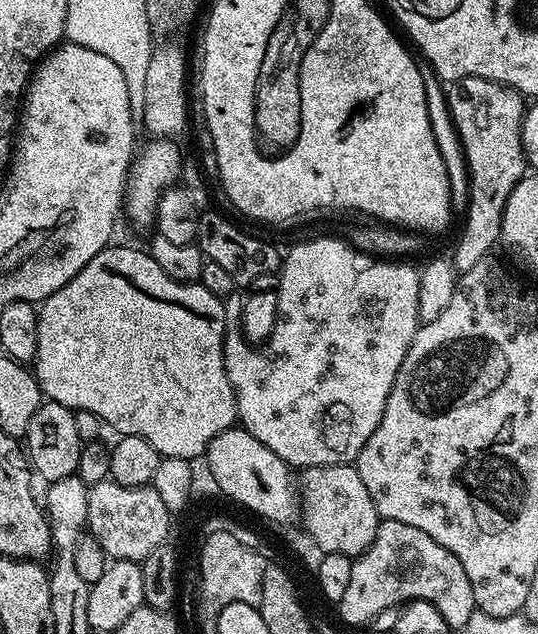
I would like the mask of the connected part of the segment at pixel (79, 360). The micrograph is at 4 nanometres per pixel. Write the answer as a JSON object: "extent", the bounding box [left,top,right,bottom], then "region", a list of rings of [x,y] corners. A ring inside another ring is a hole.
{"extent":[35,245,238,460],"region":[[[116,245],[104,247],[95,257],[91,257],[91,261],[87,261],[87,265],[83,265],[83,269],[79,269],[79,273],[75,273],[75,277],[71,277],[71,281],[67,281],[67,285],[63,285],[63,289],[51,293],[51,297],[43,300],[37,312],[37,328],[39,329],[39,341],[37,342],[35,374],[42,396],[46,400],[69,408],[72,412],[95,413],[95,417],[99,417],[102,424],[109,426],[110,423],[117,430],[118,436],[143,437],[143,441],[152,445],[158,455],[164,458],[200,460],[209,447],[209,442],[238,422],[235,393],[227,377],[223,357],[225,303],[222,296],[211,293],[199,281],[180,283],[167,277],[167,273],[163,273],[163,269],[155,265],[148,250],[136,251],[133,247],[116,247]]]}

